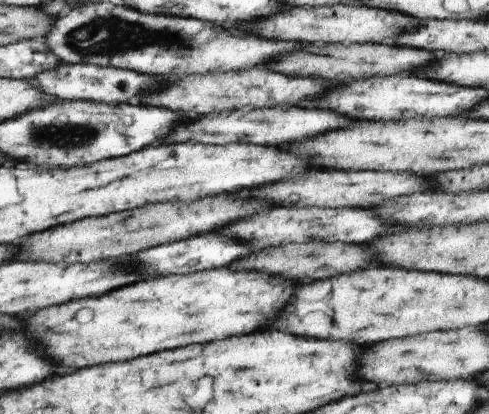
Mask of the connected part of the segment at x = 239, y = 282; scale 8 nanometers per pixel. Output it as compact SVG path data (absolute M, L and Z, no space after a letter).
M207 269L191 275L167 275L155 279L143 279L139 283L111 291L111 295L101 295L99 299L79 299L63 303L59 307L47 307L37 311L31 319L25 321L27 335L39 335L39 343L47 347L47 355L55 355L59 363L71 367L89 367L97 363L127 361L139 355L157 353L163 349L177 349L179 345L191 343L209 343L219 341L231 335L247 335L259 331L269 321L275 321L283 305L293 297L295 283L281 279L277 275L265 275L257 271L229 271L225 269Z

